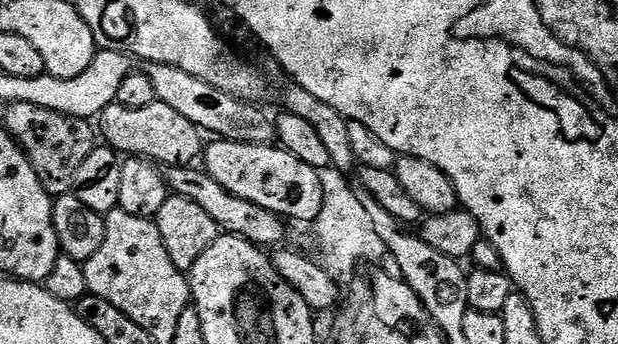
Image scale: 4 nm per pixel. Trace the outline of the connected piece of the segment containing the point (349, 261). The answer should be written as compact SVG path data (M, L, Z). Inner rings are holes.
M329 165L318 170L318 175L320 176L321 187L324 188L324 204L322 205L320 216L317 217L314 223L314 229L316 229L316 234L320 240L320 246L324 256L322 256L323 263L326 270L329 271L330 275L338 285L347 286L354 274L357 271L358 263L360 262L374 262L370 264L378 264L382 258L386 258L389 250L384 244L384 240L376 233L376 228L373 227L372 216L369 215L364 207L364 204L360 203L360 198L358 196L355 187L351 187L348 182L349 179L347 175L336 169L335 166Z

